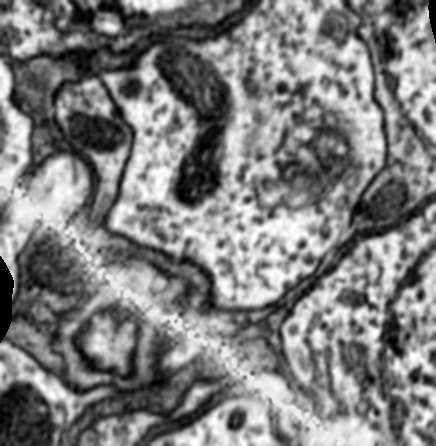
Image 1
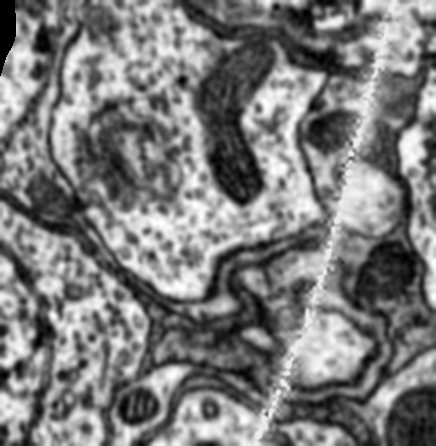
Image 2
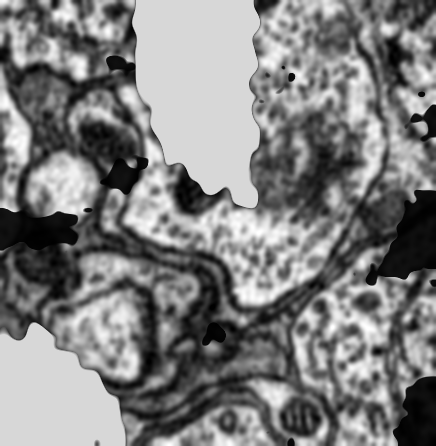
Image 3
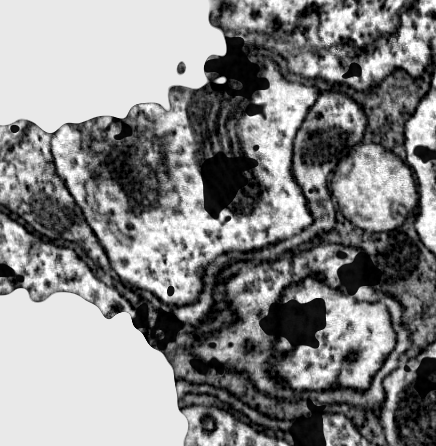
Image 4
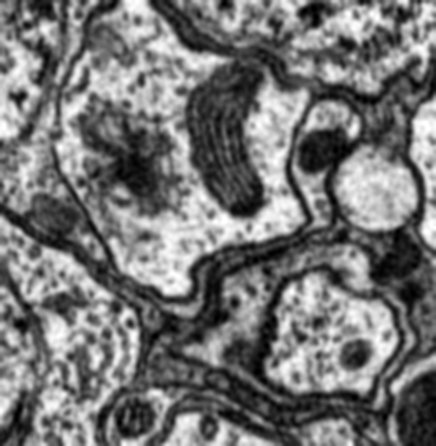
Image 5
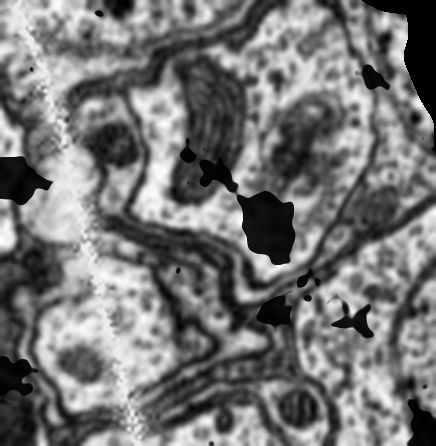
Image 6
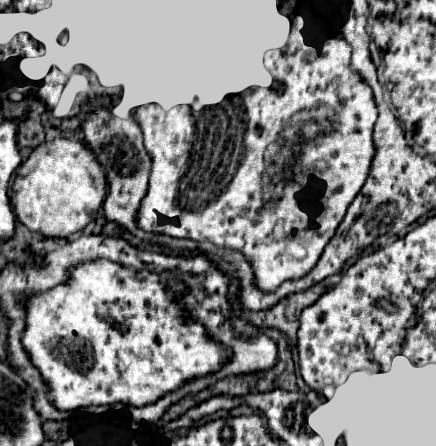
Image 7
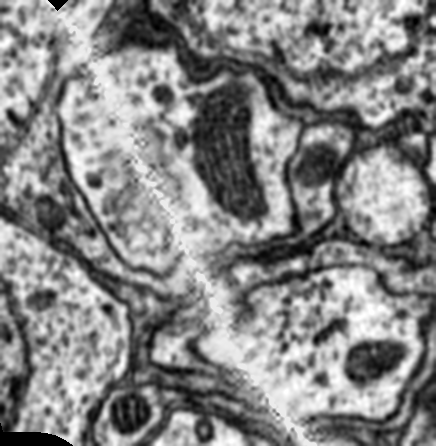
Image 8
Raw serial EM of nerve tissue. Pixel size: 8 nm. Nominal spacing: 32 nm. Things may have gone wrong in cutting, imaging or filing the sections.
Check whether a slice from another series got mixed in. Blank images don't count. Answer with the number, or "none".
none

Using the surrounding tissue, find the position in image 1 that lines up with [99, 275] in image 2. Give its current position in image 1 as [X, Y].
[334, 281]

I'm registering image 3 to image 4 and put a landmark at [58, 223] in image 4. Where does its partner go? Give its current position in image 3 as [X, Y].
[377, 223]

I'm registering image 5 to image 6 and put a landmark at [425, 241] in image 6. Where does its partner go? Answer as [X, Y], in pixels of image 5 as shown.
[7, 251]

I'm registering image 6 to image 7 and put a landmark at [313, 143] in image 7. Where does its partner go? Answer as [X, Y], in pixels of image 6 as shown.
[310, 133]

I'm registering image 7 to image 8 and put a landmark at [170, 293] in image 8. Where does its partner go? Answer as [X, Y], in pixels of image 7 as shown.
[261, 301]

